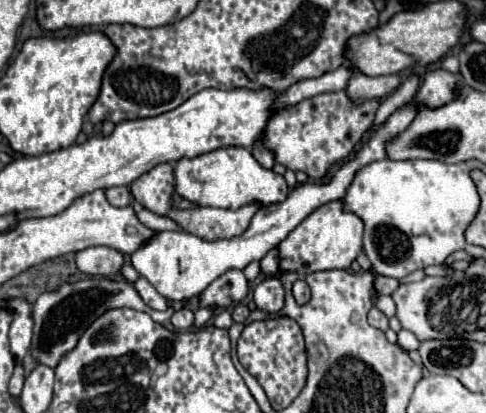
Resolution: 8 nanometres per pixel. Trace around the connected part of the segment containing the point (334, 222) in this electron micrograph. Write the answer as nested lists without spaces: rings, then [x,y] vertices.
[[[331,201],[315,209],[303,223],[299,223],[279,245],[279,271],[309,275],[315,271],[349,269],[355,257],[363,251],[363,221],[343,209],[343,201]]]

